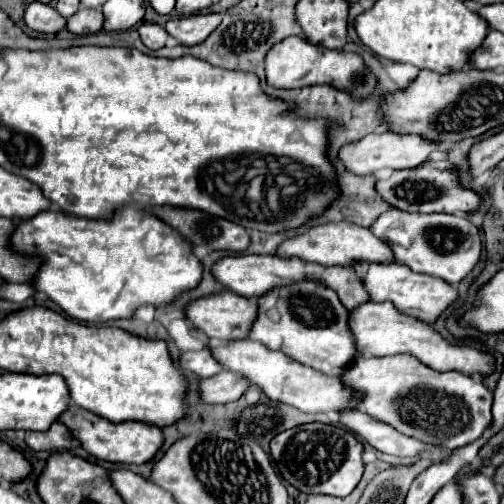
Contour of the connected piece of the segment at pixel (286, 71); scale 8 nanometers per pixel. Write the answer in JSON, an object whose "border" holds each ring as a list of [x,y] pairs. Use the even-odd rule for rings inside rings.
{"border":[[[288,36],[276,42],[268,50],[264,58],[264,66],[266,66],[266,82],[274,88],[302,88],[302,86],[312,86],[312,84],[334,84],[338,88],[352,92],[356,98],[362,98],[362,96],[372,94],[374,84],[376,84],[376,78],[366,70],[358,54],[312,46],[300,36]]]}

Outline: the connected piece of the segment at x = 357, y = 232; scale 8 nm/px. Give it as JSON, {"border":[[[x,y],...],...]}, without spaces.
{"border":[[[326,222],[318,226],[306,228],[302,234],[294,238],[286,238],[278,248],[278,258],[300,258],[304,262],[314,262],[320,266],[350,266],[354,262],[388,262],[392,260],[392,250],[388,250],[386,242],[380,242],[368,228],[356,226],[352,222]]]}

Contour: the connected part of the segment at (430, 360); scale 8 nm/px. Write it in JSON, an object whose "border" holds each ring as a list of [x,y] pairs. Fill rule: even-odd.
{"border":[[[364,302],[350,310],[348,314],[348,328],[352,332],[356,352],[360,356],[396,356],[396,354],[410,354],[416,356],[422,364],[436,368],[436,370],[458,370],[470,376],[484,376],[494,370],[494,358],[484,354],[476,348],[468,346],[452,346],[448,344],[438,332],[432,330],[430,324],[420,322],[408,314],[400,314],[392,302]]]}

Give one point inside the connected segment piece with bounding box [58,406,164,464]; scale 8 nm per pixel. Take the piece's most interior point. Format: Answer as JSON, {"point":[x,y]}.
{"point":[130,442]}

